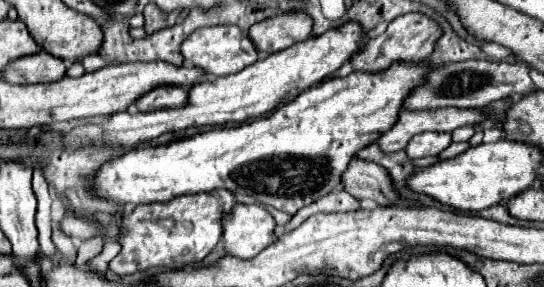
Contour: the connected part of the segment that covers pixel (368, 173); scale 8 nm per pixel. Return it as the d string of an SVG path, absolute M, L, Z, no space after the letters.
M352 158L342 176L342 186L356 200L370 198L370 200L376 200L380 206L402 204L398 194L392 190L388 172L374 162Z

